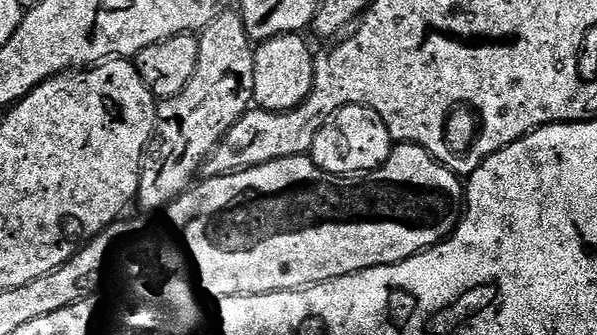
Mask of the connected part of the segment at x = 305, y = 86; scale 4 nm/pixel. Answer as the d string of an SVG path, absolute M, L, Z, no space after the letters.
M298 34L263 40L254 50L254 104L265 112L287 112L310 96L315 53Z

